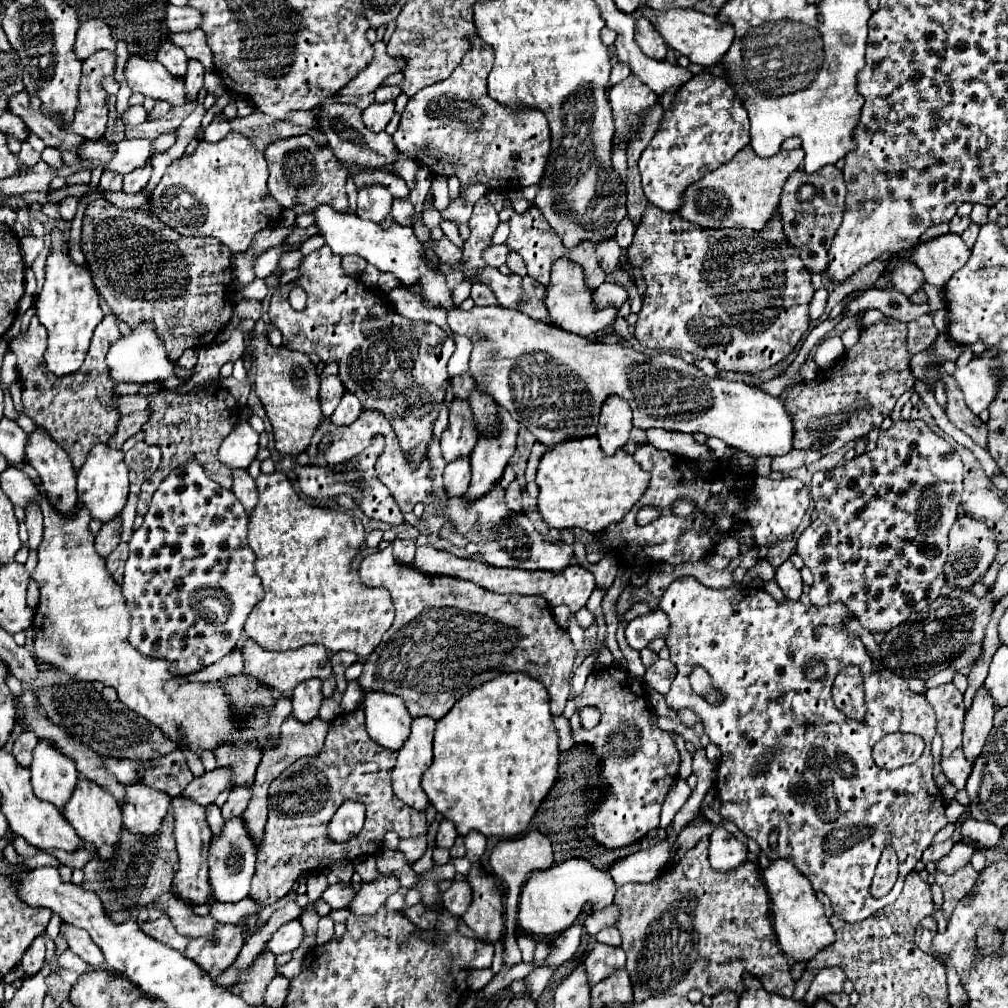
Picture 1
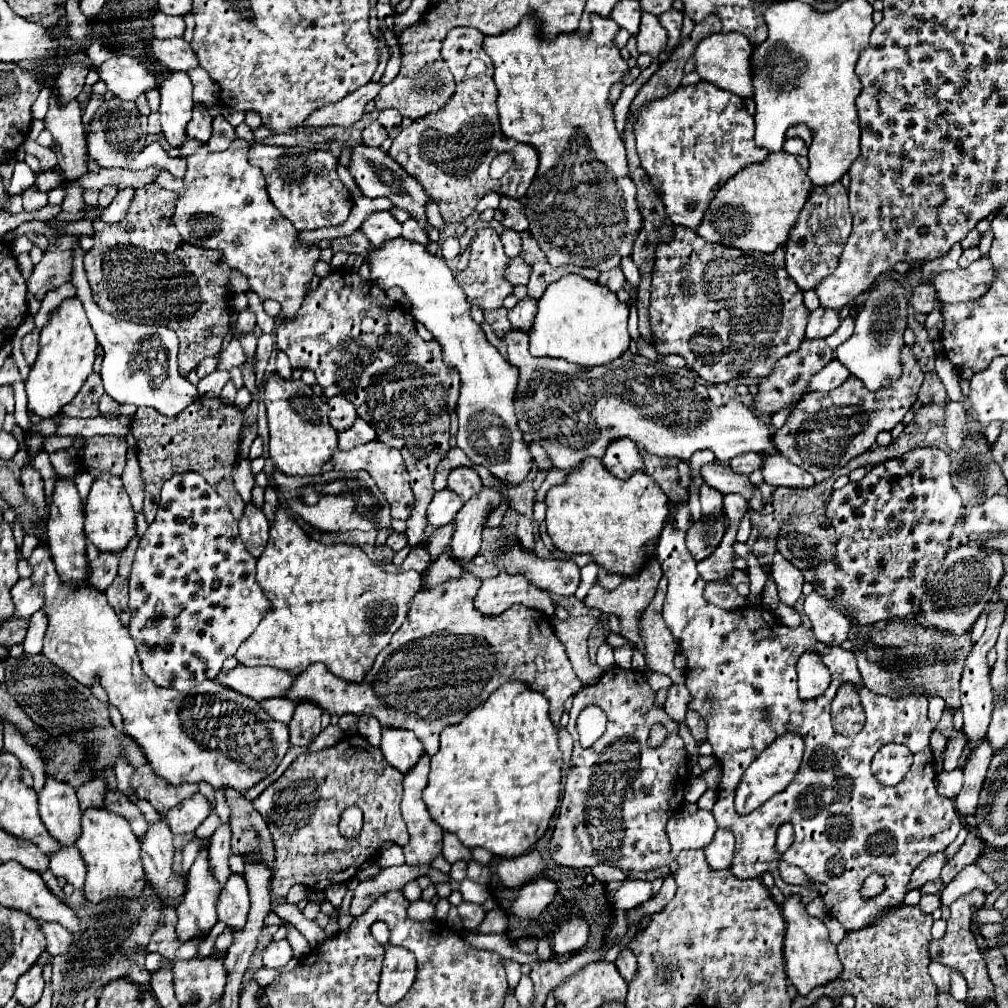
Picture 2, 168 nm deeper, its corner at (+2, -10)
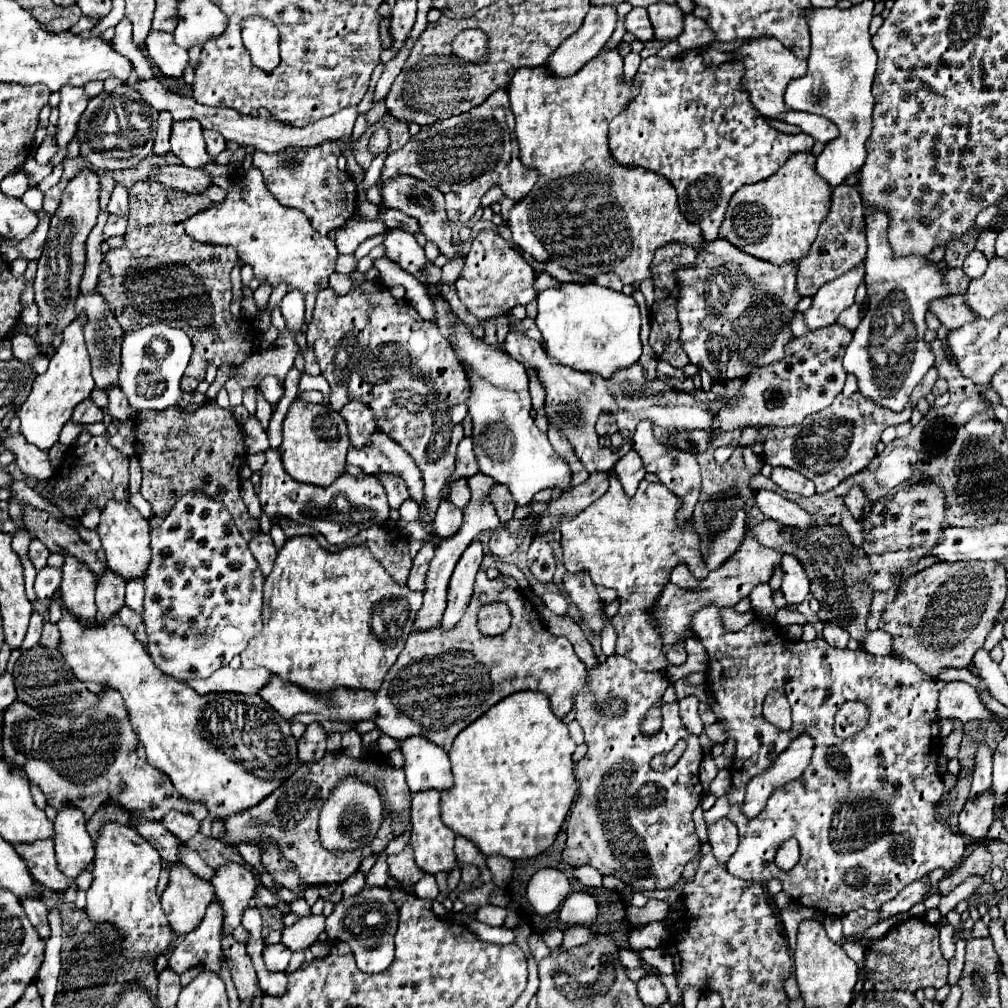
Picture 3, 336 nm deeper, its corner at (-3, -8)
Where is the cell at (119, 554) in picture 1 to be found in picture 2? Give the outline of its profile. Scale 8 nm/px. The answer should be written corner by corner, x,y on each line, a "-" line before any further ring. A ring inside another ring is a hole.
115,579
115,583
105,591
109,605
115,609
117,617
121,619
121,623
127,627
129,619
131,619
131,611
129,611
129,595
127,595
127,581
125,579

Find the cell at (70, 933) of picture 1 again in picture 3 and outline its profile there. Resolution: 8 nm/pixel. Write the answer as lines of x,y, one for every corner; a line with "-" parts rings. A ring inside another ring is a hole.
26,897
26,899
22,901
22,905
24,905
24,911
26,911
30,923
32,923
34,929
38,931
38,935
40,935
42,939
48,939
48,937
50,937
50,925
48,925
48,913
46,913
44,903
42,903
40,899
28,899
28,897

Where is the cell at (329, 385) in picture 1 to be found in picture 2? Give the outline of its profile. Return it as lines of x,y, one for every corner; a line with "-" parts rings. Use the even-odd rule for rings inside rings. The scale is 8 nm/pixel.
335,395
335,399
329,399
329,423
337,431
351,429
357,419
357,411
353,403
349,403
343,395

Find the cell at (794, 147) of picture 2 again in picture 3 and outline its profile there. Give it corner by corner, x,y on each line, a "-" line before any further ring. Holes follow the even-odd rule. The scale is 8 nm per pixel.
686,51
676,59
660,59
658,55
652,55
642,59
640,75
636,73
636,81
640,83
638,95
632,97
624,111
610,123
608,143
614,159
622,165
640,165
666,177
678,193
678,207
682,215
686,221
700,227
706,241
718,237
726,205
742,185
774,175
792,153
812,151
814,145
814,139
806,133
786,135
776,131
760,113
756,113
748,95
740,89
740,79
742,69
738,63
706,67
702,55
696,51

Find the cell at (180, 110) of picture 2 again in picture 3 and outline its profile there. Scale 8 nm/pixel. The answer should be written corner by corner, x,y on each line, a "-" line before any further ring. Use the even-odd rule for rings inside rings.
174,121
170,149
186,167
202,167
212,161
206,153
202,127
198,121

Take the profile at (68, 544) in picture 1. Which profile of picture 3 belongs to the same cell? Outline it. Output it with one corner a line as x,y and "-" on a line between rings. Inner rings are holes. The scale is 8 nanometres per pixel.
60,591
54,593
54,603
62,609
62,619
56,623
60,631
58,651
72,667
74,675
82,683
102,683
116,689
124,697
124,705
130,715
132,729
138,741
146,749
146,759
152,767
160,769
170,777
176,791
190,801
204,801
212,817
226,819
234,813
240,813
266,795
278,789
300,765
296,755
298,741
290,731
290,723
276,713
260,695
238,695
238,693
206,693
200,695
186,683
180,683
154,667
152,659
146,653
146,647
136,641
136,637
122,625
120,617
112,617
108,625
88,625
74,617
66,605
62,605

